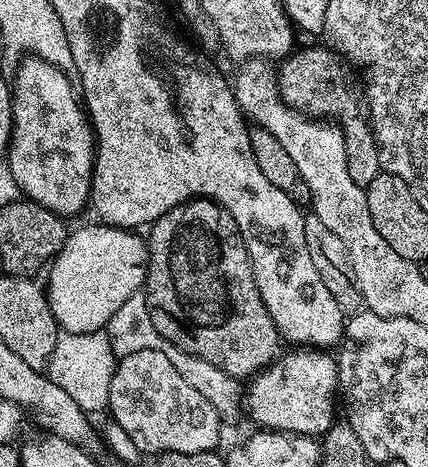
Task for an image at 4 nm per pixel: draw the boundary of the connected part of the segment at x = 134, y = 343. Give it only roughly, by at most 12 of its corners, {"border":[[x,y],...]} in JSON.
{"border":[[146,307],[117,310],[106,326],[116,357],[161,350],[217,410],[241,416],[245,388],[153,326]]}

